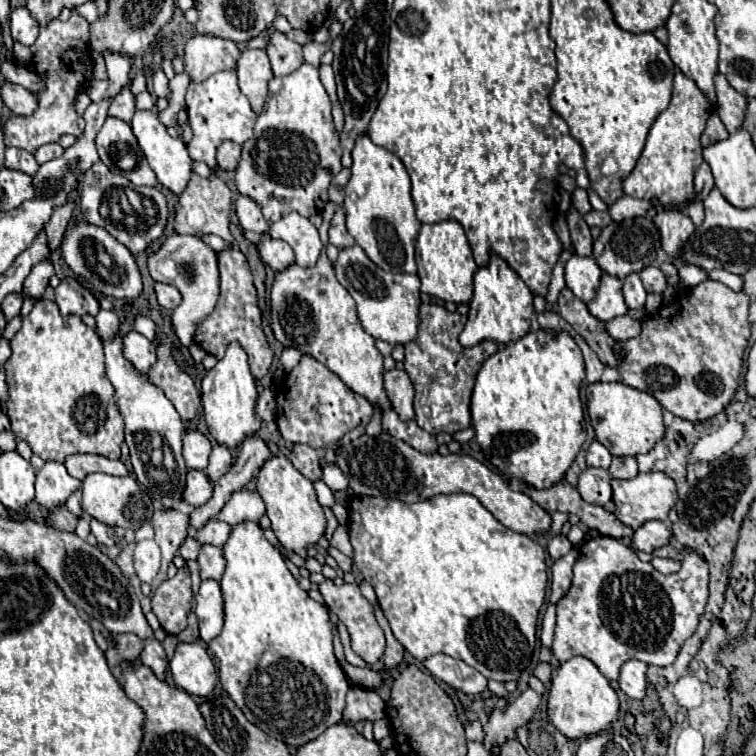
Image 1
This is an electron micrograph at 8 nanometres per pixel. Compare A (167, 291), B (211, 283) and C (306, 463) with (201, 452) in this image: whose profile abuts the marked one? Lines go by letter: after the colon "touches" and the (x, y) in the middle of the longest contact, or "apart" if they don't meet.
A: apart
B: apart
C: apart

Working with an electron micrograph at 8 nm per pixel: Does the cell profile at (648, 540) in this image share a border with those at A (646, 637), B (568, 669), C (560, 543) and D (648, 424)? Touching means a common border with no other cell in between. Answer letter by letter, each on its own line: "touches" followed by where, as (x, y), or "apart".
A: touches (662, 546)
B: apart
C: apart
D: apart

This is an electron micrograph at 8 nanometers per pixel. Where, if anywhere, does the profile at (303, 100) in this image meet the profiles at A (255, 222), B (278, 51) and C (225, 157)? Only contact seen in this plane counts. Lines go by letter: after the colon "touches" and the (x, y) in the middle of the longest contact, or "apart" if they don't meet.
A: touches (257, 205)
B: touches (289, 73)
C: touches (239, 158)

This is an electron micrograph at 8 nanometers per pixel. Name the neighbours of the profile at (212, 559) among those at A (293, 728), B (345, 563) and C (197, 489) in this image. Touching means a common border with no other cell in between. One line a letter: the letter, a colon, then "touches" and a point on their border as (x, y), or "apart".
A: touches (224, 565)
B: apart
C: apart

